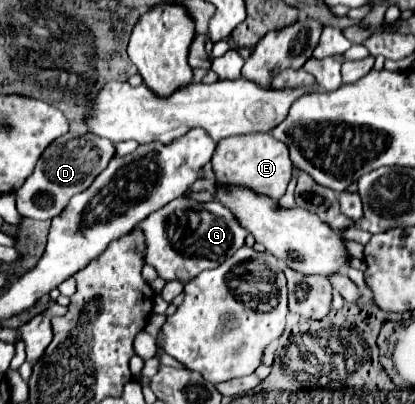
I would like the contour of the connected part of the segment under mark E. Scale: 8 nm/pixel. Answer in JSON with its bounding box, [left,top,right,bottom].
[212,134,294,200]

